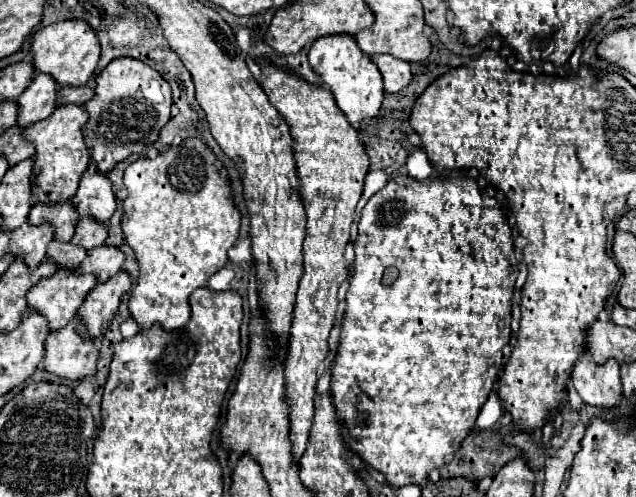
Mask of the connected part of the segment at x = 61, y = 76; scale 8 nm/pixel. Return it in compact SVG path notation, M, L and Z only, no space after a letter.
M63 20L59 24L51 24L35 34L33 40L33 64L37 72L51 74L59 84L81 86L89 82L95 74L95 68L101 60L101 46L95 30L85 20Z

